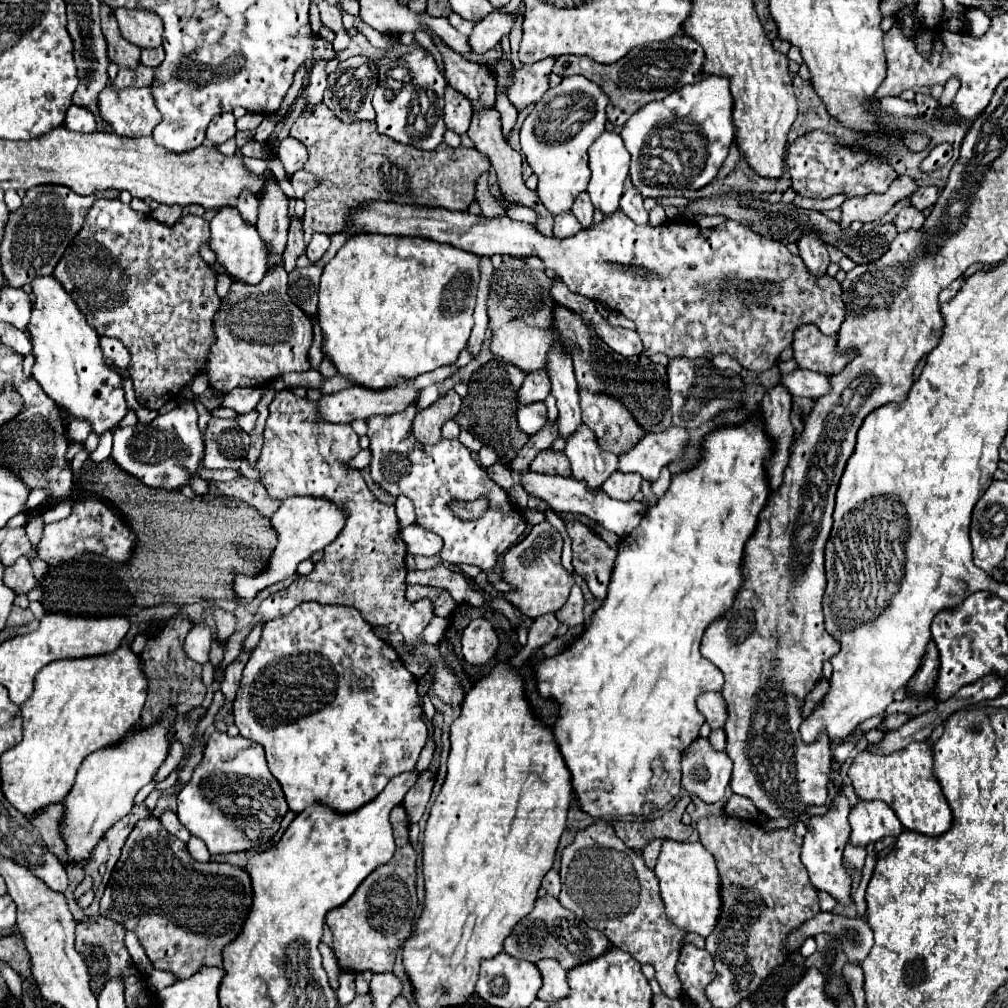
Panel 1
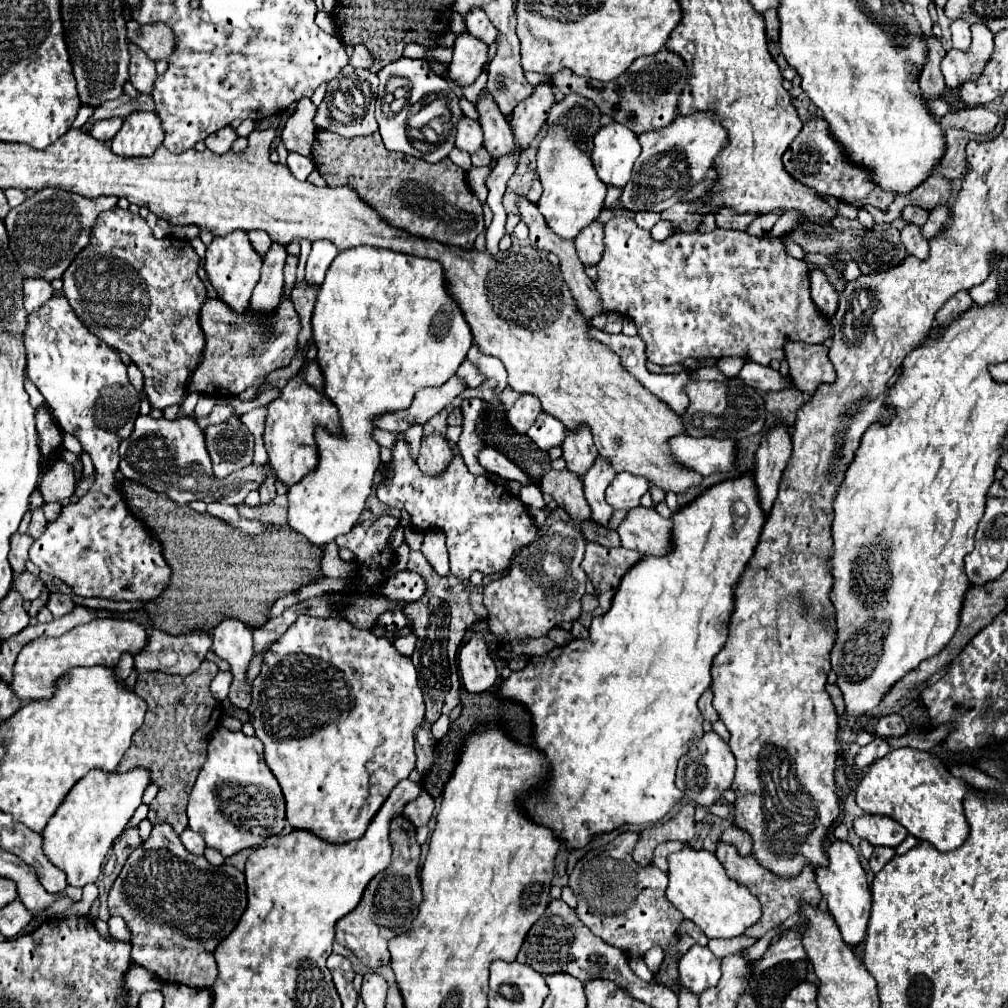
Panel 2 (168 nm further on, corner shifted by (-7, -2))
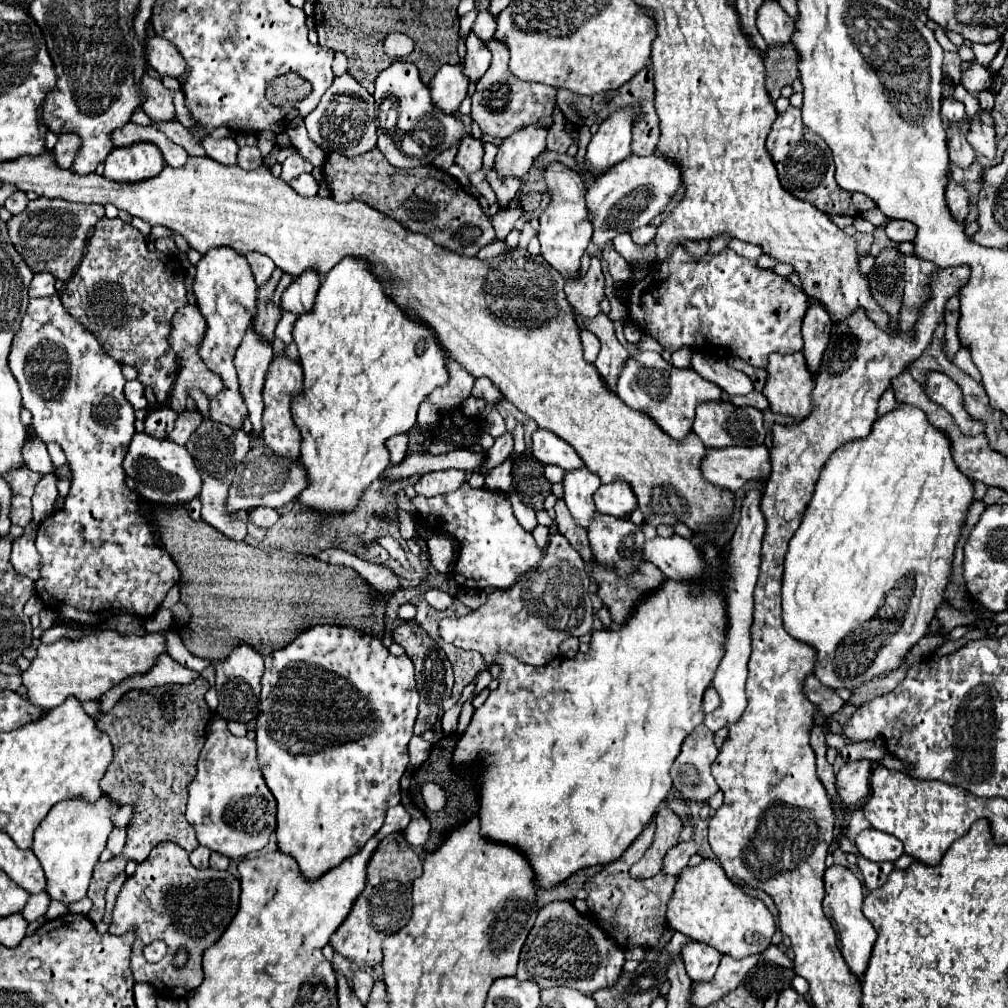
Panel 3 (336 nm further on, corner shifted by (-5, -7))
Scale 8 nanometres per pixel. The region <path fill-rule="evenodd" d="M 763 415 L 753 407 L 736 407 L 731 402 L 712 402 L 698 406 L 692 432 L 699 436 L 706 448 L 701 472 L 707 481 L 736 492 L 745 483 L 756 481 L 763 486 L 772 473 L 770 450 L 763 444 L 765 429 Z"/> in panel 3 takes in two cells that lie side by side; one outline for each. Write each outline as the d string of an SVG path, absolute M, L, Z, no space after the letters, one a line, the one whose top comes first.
M712 402L698 406L692 432L699 436L705 448L721 449L733 446L754 446L763 444L765 429L763 415L753 407L736 407L731 402Z
M764 444L721 449L706 448L706 457L702 461L701 472L707 481L729 489L731 492L742 489L749 481L756 481L763 486L772 473L770 450Z

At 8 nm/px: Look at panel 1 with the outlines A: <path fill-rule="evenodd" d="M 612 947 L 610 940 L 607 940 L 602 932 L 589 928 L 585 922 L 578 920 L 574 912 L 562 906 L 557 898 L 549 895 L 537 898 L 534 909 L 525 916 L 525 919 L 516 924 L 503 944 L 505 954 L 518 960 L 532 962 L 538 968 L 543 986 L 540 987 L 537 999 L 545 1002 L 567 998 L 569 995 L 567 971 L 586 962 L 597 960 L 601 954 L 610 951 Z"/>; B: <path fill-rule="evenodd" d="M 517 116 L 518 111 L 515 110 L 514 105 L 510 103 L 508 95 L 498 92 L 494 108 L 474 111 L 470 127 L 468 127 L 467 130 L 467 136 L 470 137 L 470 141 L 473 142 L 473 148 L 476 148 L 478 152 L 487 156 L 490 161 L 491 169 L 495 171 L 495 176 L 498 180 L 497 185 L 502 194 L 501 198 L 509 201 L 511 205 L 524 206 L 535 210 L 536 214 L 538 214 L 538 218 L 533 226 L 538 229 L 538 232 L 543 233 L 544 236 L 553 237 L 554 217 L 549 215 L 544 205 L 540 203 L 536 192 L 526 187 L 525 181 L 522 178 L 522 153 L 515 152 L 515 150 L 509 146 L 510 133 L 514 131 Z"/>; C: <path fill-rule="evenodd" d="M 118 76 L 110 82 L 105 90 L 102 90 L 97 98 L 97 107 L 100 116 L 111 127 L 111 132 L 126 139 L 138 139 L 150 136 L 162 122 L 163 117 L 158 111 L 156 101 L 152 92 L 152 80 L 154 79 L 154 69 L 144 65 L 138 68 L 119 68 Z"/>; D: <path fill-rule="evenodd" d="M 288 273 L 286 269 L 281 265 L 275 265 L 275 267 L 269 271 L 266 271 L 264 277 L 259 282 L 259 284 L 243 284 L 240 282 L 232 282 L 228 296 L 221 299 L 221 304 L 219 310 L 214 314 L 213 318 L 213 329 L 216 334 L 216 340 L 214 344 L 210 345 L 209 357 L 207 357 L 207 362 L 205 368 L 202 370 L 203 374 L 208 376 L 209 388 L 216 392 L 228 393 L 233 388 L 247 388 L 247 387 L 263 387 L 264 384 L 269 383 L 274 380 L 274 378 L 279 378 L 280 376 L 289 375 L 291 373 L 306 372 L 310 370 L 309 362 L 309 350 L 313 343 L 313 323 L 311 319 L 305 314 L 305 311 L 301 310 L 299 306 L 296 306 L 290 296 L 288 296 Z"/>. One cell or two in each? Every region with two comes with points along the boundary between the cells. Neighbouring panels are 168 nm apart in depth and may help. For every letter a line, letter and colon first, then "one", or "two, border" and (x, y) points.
A: two, border (534, 964), (539, 959), (545, 957), (552, 958), (566, 971)
B: two, border (494, 107), (498, 113), (502, 136), (508, 143)
C: two, border (150, 86), (124, 87), (121, 89), (110, 87)
D: one

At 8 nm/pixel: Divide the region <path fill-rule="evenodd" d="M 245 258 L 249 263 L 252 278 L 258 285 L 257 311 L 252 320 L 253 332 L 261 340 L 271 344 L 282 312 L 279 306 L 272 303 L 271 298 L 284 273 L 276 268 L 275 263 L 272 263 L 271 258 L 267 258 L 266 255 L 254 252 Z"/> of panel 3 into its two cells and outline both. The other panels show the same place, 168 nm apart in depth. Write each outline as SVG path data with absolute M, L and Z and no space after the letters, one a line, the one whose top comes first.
M256 252L246 255L245 258L247 263L249 263L252 278L258 286L270 282L272 274L274 274L276 269L276 265L272 263L271 258Z
M276 268L270 282L258 286L258 297L256 300L257 311L253 316L252 328L253 332L260 337L261 340L271 344L275 338L274 332L278 321L281 319L280 307L272 303L273 292L279 284L279 280L284 273Z

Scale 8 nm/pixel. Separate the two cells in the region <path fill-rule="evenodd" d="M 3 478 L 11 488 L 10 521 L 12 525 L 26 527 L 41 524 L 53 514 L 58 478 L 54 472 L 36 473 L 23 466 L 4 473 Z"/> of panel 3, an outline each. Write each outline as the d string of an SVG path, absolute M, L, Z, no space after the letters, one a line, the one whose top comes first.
M23 466L4 473L3 478L11 488L10 521L12 525L26 527L32 524L32 498L34 498L35 487L44 474L36 473Z
M54 472L44 474L38 486L35 487L34 498L32 498L32 524L41 524L48 515L53 514L54 503L57 495L58 478Z

